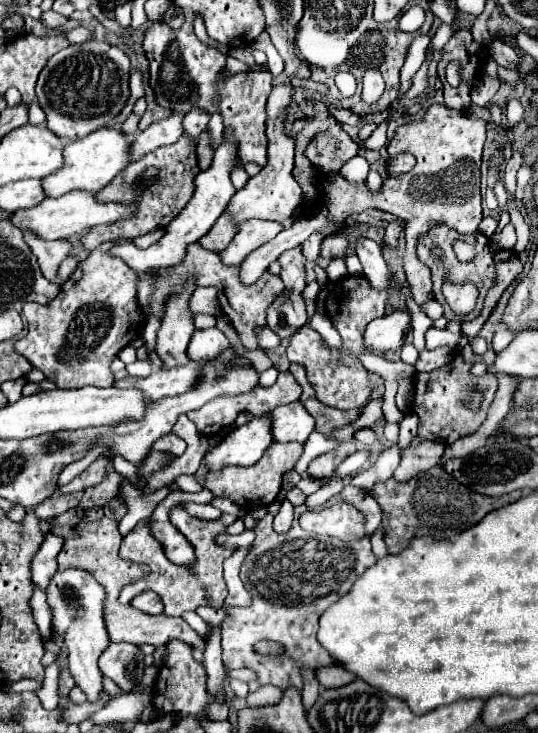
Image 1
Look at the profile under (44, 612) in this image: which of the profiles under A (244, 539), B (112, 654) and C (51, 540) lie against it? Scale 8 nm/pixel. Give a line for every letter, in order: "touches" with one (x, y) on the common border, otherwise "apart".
A: apart
B: apart
C: touches (38, 587)

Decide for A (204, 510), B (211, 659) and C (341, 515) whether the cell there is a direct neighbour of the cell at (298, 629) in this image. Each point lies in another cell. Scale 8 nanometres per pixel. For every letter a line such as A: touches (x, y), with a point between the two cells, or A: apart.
A: apart
B: touches (221, 648)
C: touches (335, 536)

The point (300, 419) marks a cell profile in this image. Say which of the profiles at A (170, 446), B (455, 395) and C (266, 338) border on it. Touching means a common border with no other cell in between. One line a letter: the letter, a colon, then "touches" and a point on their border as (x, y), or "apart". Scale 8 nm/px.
A: apart
B: apart
C: apart

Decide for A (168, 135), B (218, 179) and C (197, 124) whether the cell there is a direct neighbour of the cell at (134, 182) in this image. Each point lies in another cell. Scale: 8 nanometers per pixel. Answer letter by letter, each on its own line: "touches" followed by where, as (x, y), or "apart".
A: touches (157, 148)
B: touches (186, 203)
C: touches (191, 136)

